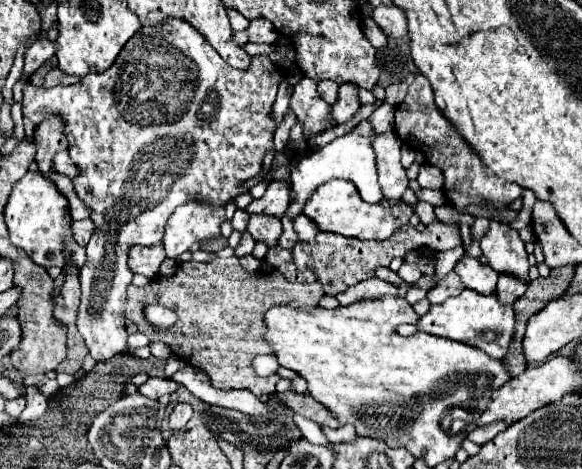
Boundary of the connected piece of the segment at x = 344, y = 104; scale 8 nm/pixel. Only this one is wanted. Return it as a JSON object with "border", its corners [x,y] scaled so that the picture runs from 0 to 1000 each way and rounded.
{"border":[[[593,177],[582,186],[582,207],[579,215],[569,224],[569,249],[572,249],[572,262],[596,262],[610,249],[610,241],[617,237],[620,220],[613,211],[613,186],[603,181],[603,177]]]}

